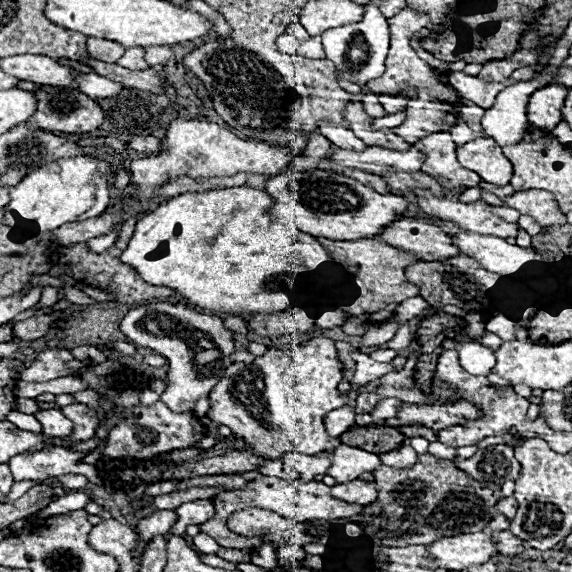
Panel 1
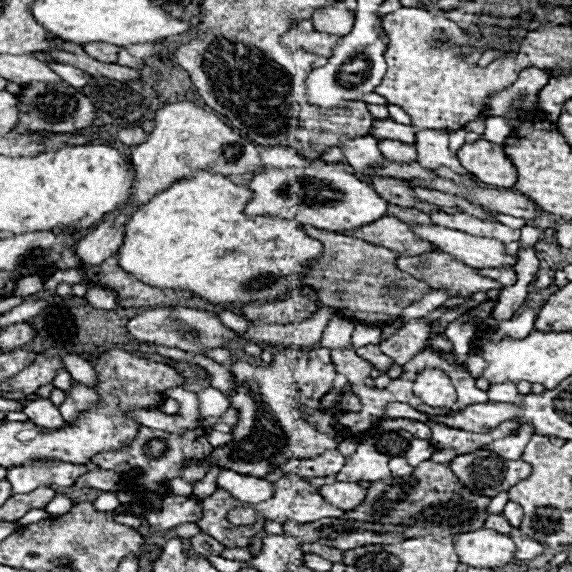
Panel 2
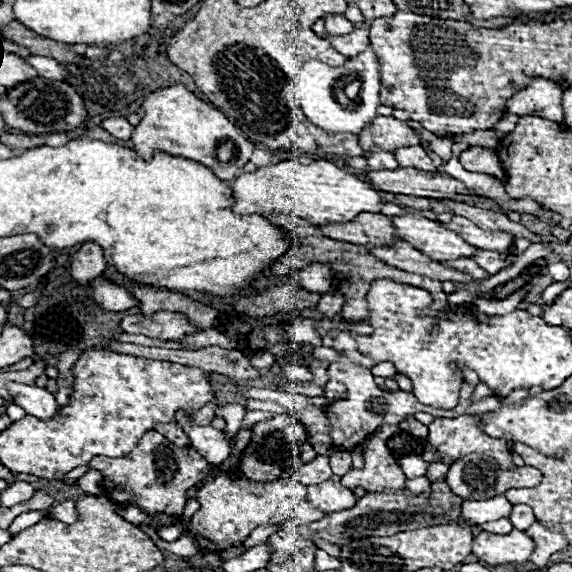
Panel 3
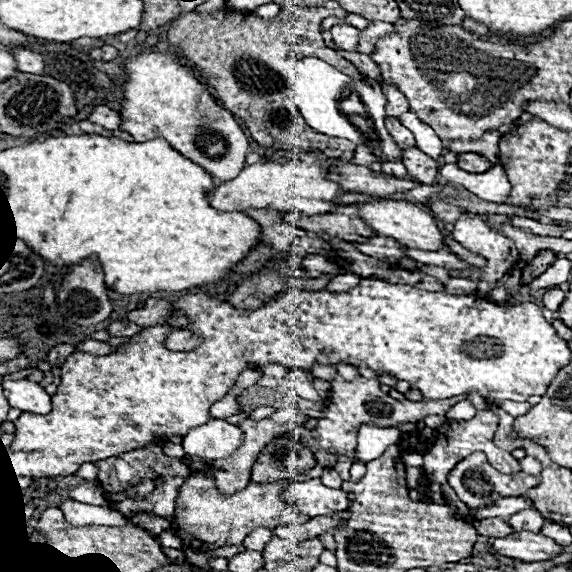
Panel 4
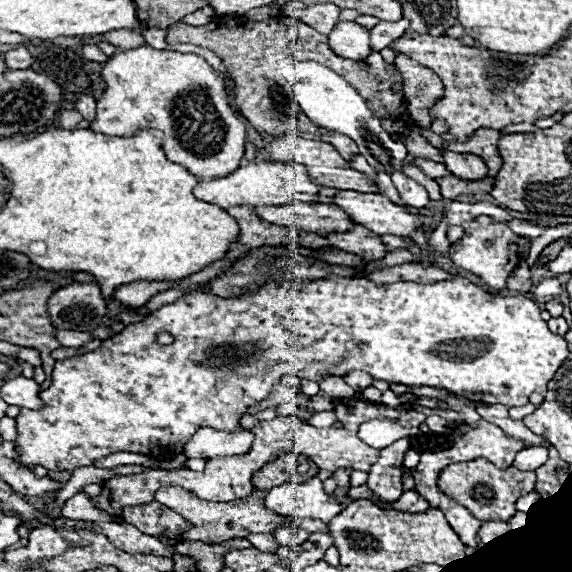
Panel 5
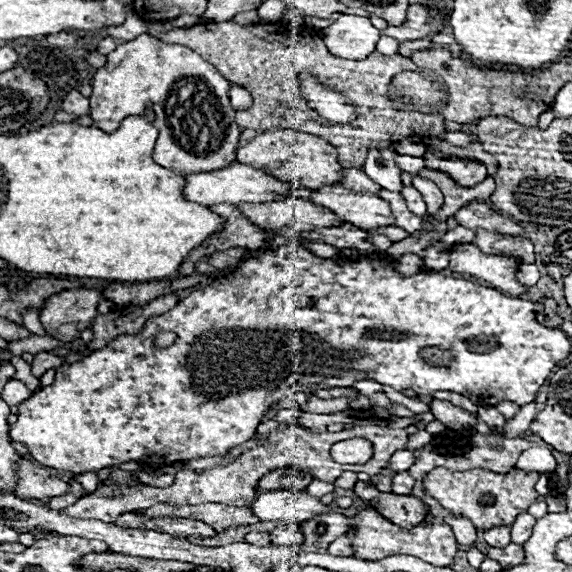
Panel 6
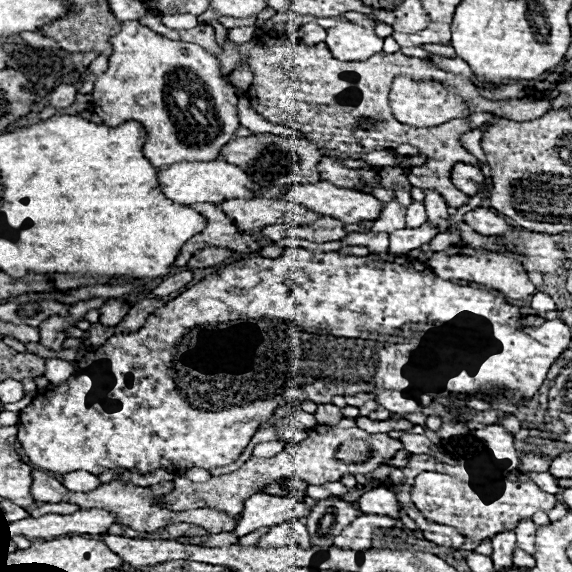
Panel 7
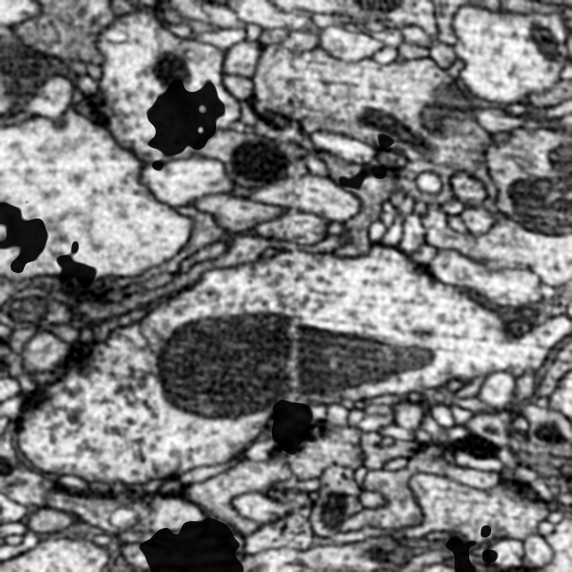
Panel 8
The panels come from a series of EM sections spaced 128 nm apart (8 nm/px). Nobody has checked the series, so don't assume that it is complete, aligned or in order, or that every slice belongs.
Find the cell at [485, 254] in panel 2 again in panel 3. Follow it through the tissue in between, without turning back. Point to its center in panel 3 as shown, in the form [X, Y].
[433, 241]

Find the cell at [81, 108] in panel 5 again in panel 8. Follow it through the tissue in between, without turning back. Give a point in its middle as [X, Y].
[55, 97]

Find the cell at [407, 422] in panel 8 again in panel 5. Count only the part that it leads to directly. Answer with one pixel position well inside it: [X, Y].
[359, 382]

